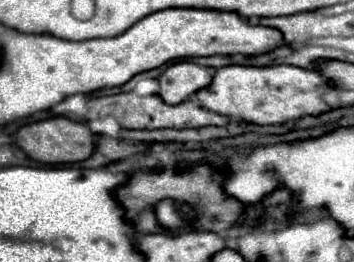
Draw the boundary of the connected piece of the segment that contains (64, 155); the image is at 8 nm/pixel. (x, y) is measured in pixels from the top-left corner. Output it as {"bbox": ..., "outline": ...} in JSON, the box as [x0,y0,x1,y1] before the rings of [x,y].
{"bbox":[16,117,94,165],"outline":[[[50,117],[38,123],[24,125],[16,131],[16,145],[34,161],[48,163],[48,165],[60,165],[60,163],[76,163],[84,161],[94,151],[94,139],[86,123],[76,123],[66,117]]]}

